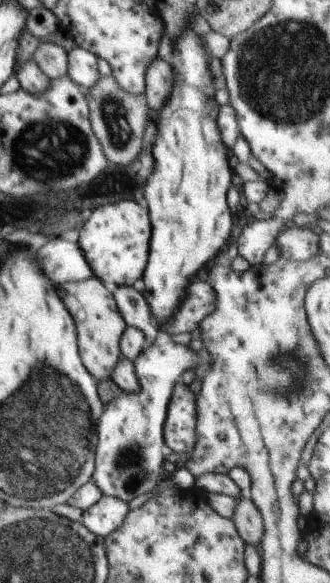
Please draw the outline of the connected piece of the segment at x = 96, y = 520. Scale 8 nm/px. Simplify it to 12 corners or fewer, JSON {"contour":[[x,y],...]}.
{"contour":[[104,495],[81,523],[105,538],[121,527],[127,502]]}

